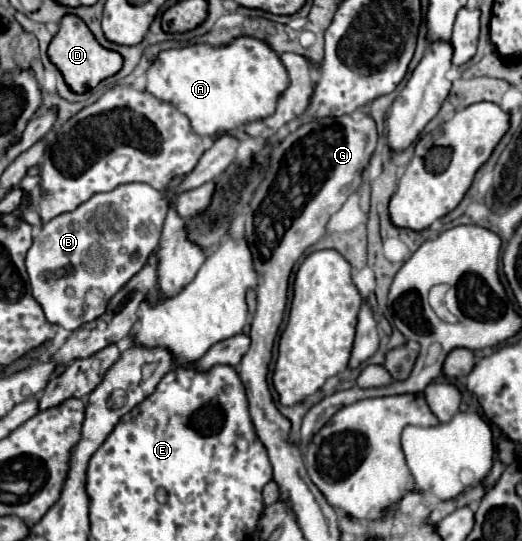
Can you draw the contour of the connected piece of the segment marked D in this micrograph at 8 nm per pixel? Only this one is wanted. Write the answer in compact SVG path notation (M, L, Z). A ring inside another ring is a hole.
M65 16L59 24L59 32L55 34L55 38L49 44L47 50L49 60L59 68L59 72L63 74L65 84L71 88L71 92L75 94L83 94L91 88L95 88L101 80L117 74L121 70L123 58L117 52L105 50L95 36L91 34L91 30L85 26L85 22L77 16Z

